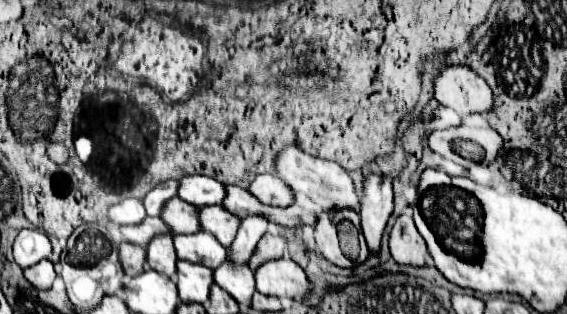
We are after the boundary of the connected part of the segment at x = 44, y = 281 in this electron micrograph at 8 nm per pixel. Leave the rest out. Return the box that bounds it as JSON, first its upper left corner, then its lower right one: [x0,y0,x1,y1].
[24,260,56,290]

